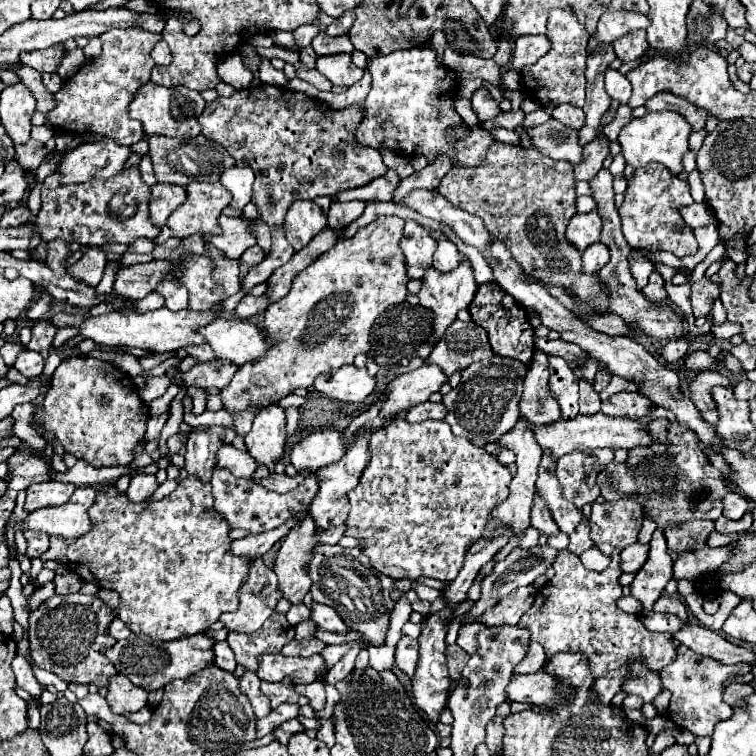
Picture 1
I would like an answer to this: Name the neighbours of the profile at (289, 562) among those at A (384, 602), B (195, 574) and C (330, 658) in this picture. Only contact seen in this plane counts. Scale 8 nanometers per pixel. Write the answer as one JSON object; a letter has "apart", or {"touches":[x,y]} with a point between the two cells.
{"A":{"touches":[311,559]},"B":"apart","C":"apart"}

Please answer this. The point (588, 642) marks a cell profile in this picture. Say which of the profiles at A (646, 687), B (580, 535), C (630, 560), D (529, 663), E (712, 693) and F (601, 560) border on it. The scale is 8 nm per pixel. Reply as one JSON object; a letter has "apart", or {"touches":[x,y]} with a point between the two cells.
{"A":{"touches":[644,665]},"B":{"touches":[571,552]},"C":{"touches":[619,561]},"D":{"touches":[541,646]},"E":{"touches":[670,662]},"F":{"touches":[592,570]}}

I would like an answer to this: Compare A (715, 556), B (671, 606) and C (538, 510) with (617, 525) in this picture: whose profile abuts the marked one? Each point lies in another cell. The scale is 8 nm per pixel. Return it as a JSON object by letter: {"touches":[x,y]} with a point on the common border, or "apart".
{"A":"apart","B":"apart","C":"apart"}

